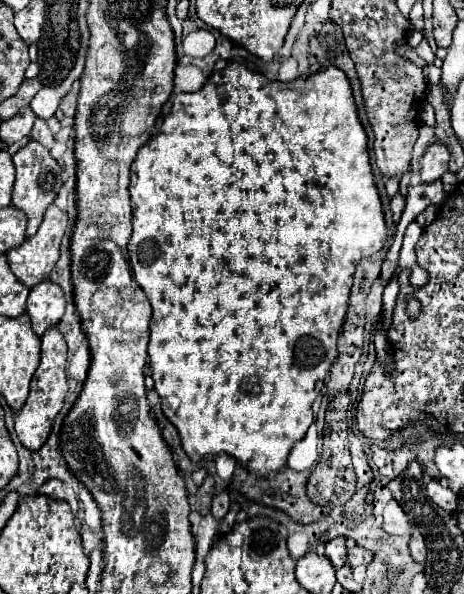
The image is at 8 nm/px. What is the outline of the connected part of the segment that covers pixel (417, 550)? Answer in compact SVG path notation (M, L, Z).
M414 531L412 539L410 539L410 555L416 563L426 561L426 543L424 543L424 537L418 531Z

